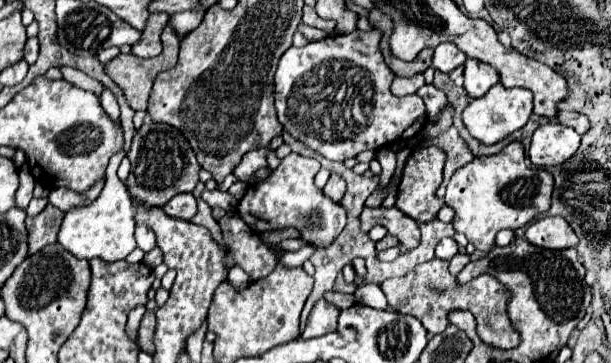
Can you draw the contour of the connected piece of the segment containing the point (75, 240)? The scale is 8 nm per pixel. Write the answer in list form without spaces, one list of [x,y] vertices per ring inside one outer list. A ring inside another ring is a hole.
[[[117,152],[109,160],[107,168],[107,180],[105,188],[101,190],[99,198],[91,202],[89,206],[73,208],[65,214],[61,230],[57,234],[57,242],[69,250],[77,258],[101,258],[105,262],[117,262],[121,258],[127,258],[131,250],[135,250],[135,220],[133,220],[133,206],[131,206],[131,194],[127,192],[125,184],[117,176],[117,168],[123,160],[125,152]]]

